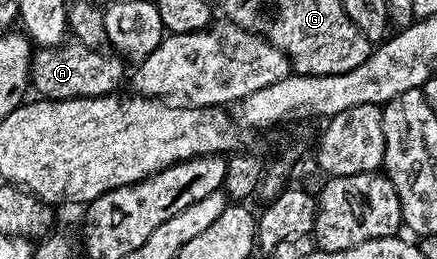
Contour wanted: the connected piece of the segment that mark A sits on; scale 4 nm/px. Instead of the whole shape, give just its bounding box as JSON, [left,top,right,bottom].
[29,40,127,102]

